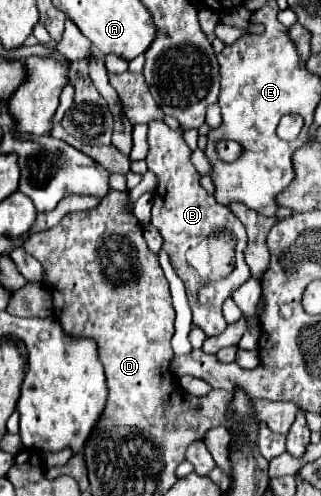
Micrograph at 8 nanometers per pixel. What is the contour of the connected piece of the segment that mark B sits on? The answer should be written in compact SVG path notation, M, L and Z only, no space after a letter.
M153 120L153 124L149 124L147 142L147 168L159 180L153 194L151 224L161 232L161 250L169 254L177 276L185 282L193 324L211 326L209 334L219 334L219 326L227 326L221 316L223 302L231 298L235 288L251 278L249 266L245 264L245 226L229 208L217 204L213 194L199 186L199 172L189 160L191 150L181 138L181 130L171 130L163 120Z

